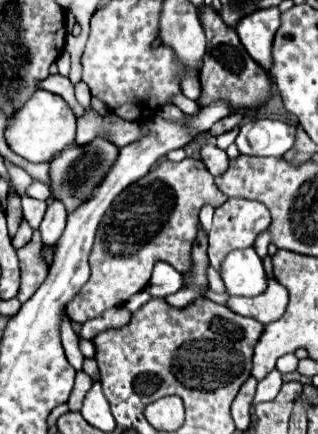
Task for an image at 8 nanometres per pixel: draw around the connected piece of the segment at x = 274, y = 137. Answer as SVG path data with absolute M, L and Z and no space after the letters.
M269 118L247 122L235 140L239 152L251 156L283 156L293 142L295 126Z

